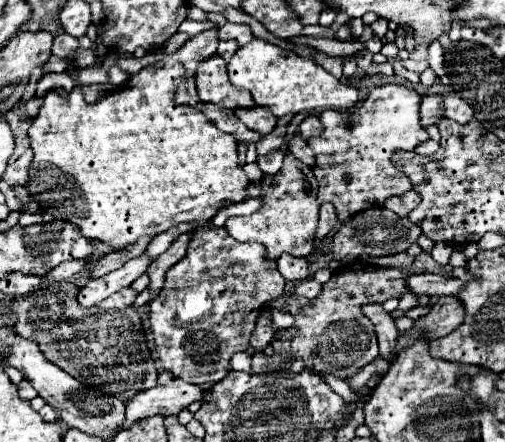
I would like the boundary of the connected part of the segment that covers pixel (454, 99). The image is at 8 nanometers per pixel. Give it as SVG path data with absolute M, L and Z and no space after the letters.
M446 96L446 106L444 106L444 116L452 118L454 122L466 124L472 120L474 110L470 108L470 104L466 104L462 98L458 96Z

